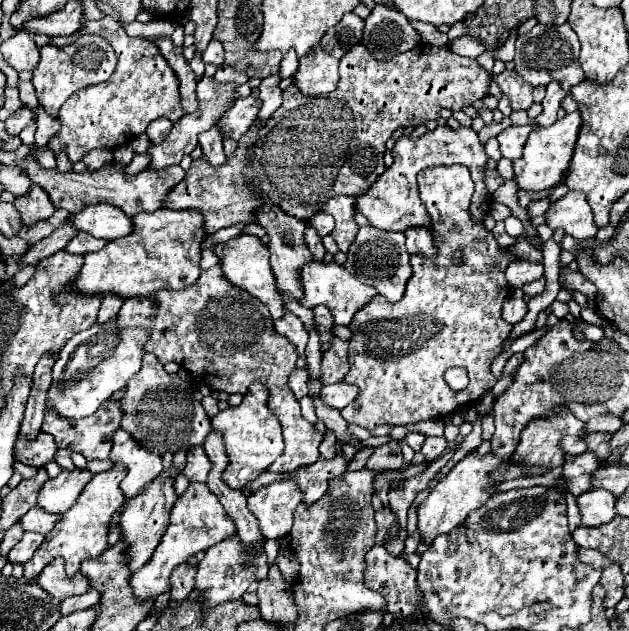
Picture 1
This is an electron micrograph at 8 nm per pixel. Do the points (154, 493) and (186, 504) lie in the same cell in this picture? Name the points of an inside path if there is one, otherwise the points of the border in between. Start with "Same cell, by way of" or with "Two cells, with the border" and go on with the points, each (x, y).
Two cells, with the border (137, 572), (152, 557), (162, 536), (166, 533), (172, 508), (179, 497)

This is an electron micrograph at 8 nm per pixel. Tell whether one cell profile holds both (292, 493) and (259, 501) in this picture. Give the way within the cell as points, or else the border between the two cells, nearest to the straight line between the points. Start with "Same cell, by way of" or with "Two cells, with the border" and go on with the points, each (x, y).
Same cell, by way of (274, 499), (260, 506)

